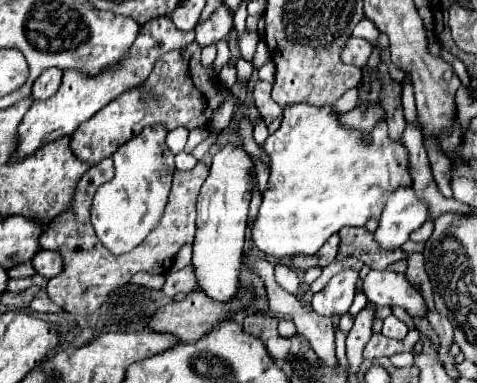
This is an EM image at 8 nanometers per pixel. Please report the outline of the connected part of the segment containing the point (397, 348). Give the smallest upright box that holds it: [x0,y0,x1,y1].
[363,329,419,357]

